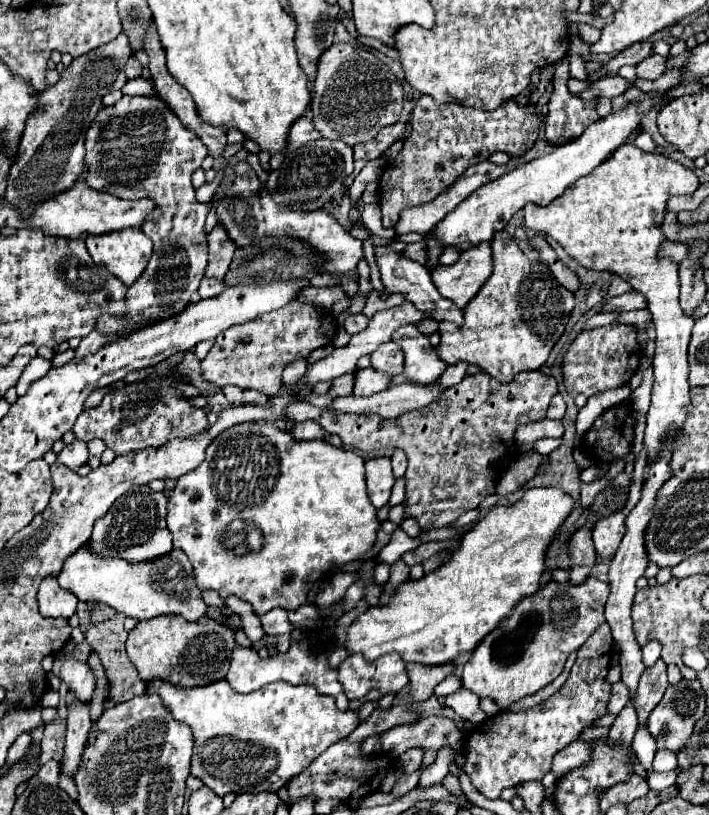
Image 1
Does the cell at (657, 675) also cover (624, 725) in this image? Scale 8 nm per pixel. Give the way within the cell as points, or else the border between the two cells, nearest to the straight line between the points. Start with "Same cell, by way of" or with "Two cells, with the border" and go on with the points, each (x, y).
Two cells, with the border (634, 696), (633, 705), (635, 706), (637, 712), (638, 725)

